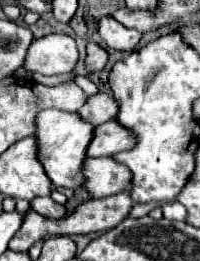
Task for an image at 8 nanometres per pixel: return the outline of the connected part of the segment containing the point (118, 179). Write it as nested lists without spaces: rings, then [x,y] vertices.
[[[86,158],[82,166],[84,190],[92,198],[104,198],[128,190],[132,174],[112,158]]]

